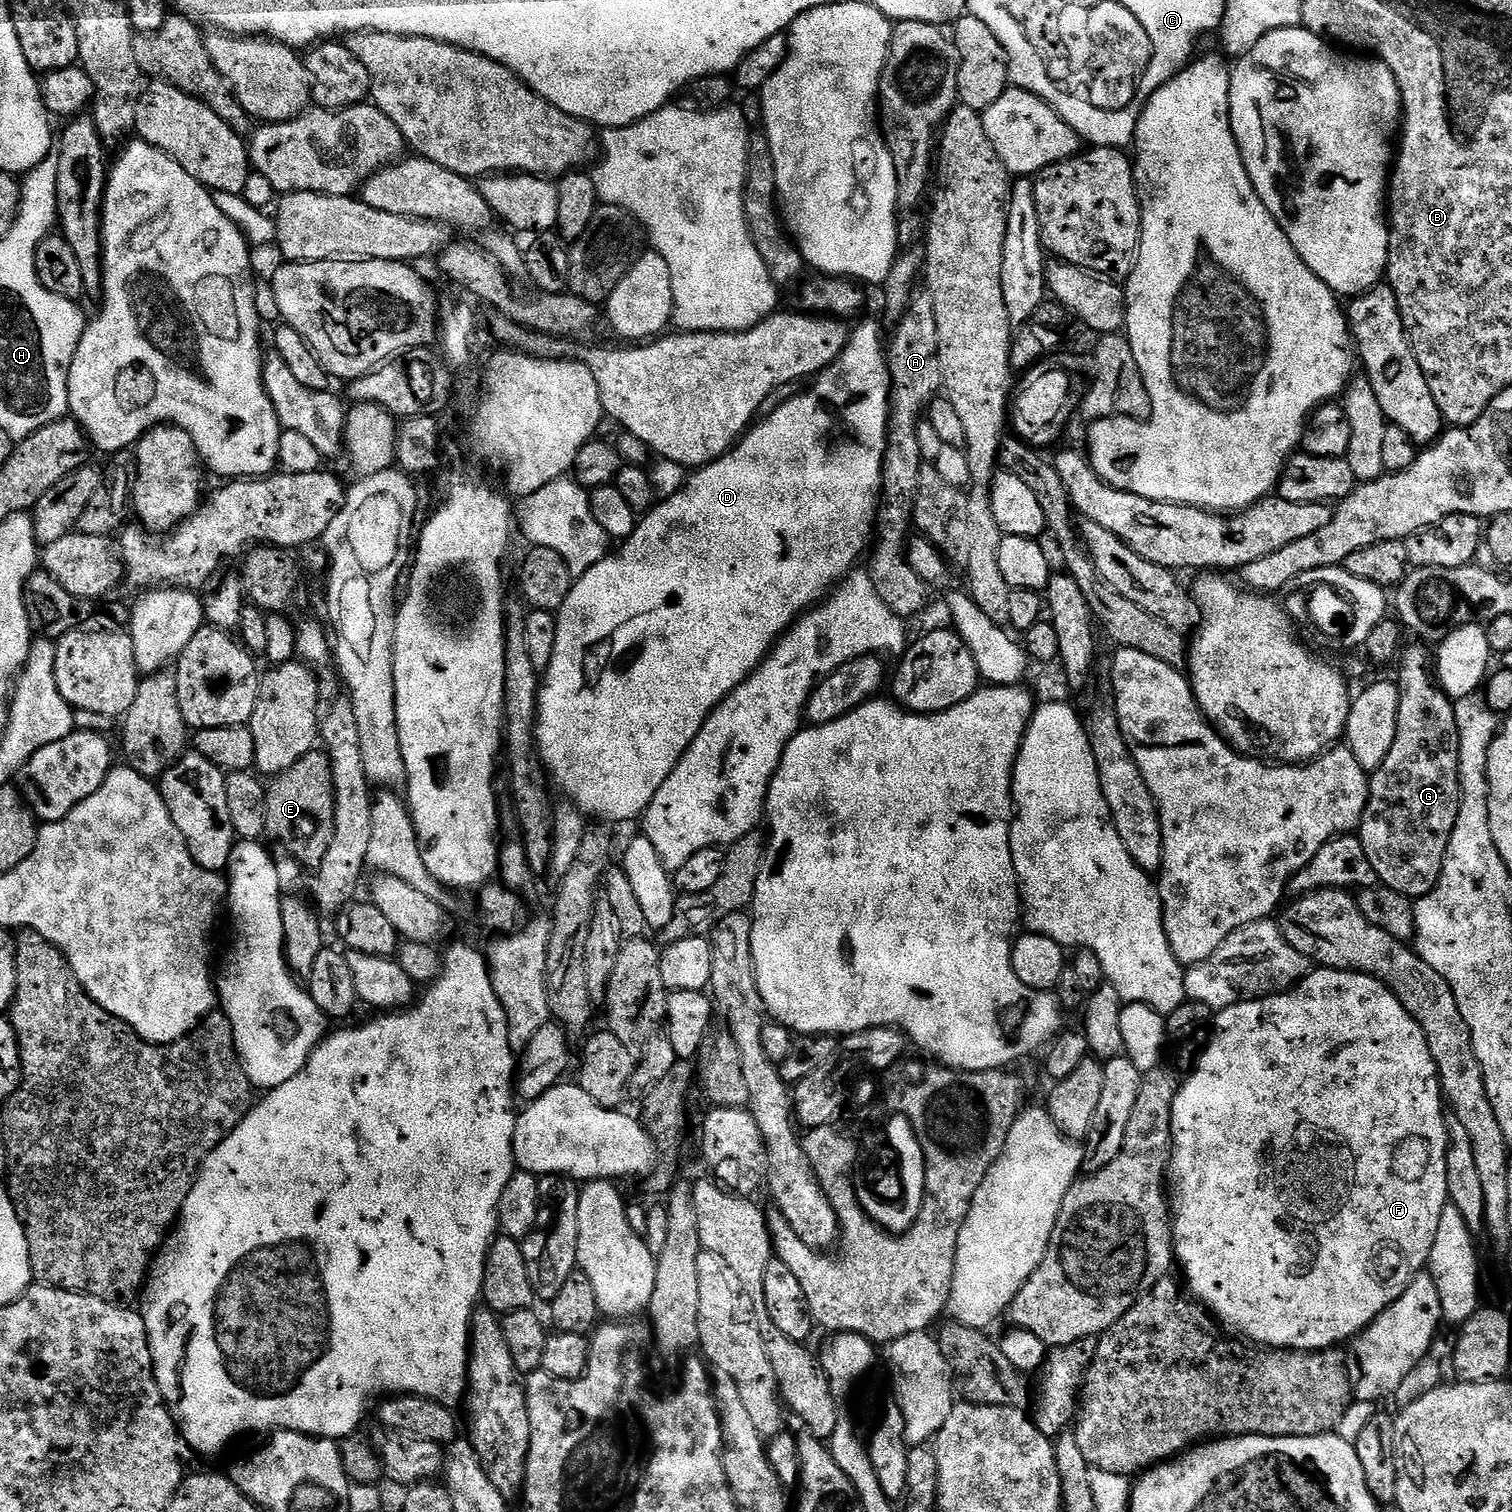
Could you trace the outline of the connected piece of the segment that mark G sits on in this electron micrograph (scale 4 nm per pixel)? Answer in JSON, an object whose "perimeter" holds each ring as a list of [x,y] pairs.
{"perimeter":[[[1405,651],[1399,657],[1400,680],[1398,687],[1400,697],[1398,698],[1398,726],[1394,734],[1394,746],[1390,746],[1390,754],[1382,762],[1382,766],[1371,773],[1368,781],[1368,801],[1360,819],[1358,835],[1362,842],[1362,850],[1366,850],[1366,858],[1370,858],[1370,866],[1374,866],[1374,874],[1377,881],[1385,884],[1390,890],[1398,890],[1398,894],[1406,894],[1413,898],[1425,896],[1432,890],[1438,878],[1442,874],[1442,862],[1446,858],[1446,846],[1450,846],[1450,834],[1454,834],[1454,822],[1458,822],[1458,806],[1460,805],[1460,779],[1458,778],[1458,724],[1456,722],[1456,705],[1444,691],[1430,667],[1430,656],[1424,652]]]}

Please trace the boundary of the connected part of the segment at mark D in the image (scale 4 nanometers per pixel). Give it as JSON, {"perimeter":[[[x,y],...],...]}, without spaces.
{"perimeter":[[[864,320],[857,328],[851,329],[848,337],[848,345],[842,350],[842,354],[835,360],[830,367],[825,368],[819,376],[811,381],[812,389],[809,392],[797,391],[784,404],[777,406],[774,411],[765,415],[759,422],[753,423],[741,435],[740,439],[720,457],[710,464],[704,465],[703,468],[695,469],[691,473],[692,476],[687,477],[686,483],[676,491],[673,496],[663,497],[651,510],[643,513],[642,519],[637,523],[634,534],[628,537],[619,545],[620,548],[611,554],[599,560],[594,566],[590,566],[590,570],[586,570],[586,574],[575,577],[570,594],[566,594],[566,602],[562,602],[562,606],[556,611],[556,637],[554,638],[554,658],[550,658],[550,666],[543,673],[542,683],[540,685],[540,697],[538,698],[538,710],[536,711],[536,738],[538,741],[538,751],[540,759],[546,765],[546,771],[553,781],[560,783],[560,788],[564,791],[563,795],[568,798],[574,798],[574,803],[585,817],[595,818],[600,822],[609,822],[608,820],[632,820],[643,817],[645,810],[650,806],[650,802],[654,798],[654,794],[658,794],[658,786],[662,786],[662,782],[666,782],[666,778],[670,778],[670,774],[674,770],[674,766],[678,766],[678,762],[686,754],[686,750],[694,742],[696,735],[702,730],[702,726],[708,721],[708,715],[729,696],[740,683],[748,676],[755,672],[760,663],[765,660],[768,653],[772,651],[777,640],[781,635],[796,623],[801,614],[807,613],[813,606],[819,605],[839,585],[840,581],[857,567],[856,559],[860,555],[865,555],[866,549],[870,544],[870,537],[874,532],[876,523],[876,514],[878,511],[878,501],[882,496],[882,470],[884,469],[884,449],[888,447],[888,418],[890,415],[890,397],[892,395],[892,379],[888,373],[888,358],[886,355],[885,341],[880,341],[881,325],[875,324],[872,320]]]}

